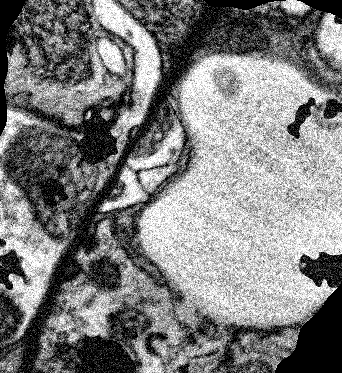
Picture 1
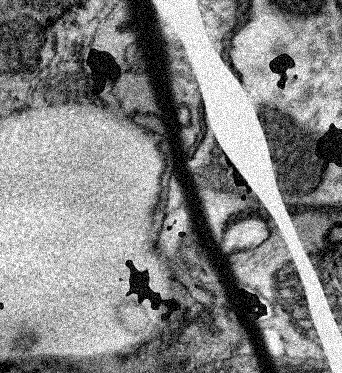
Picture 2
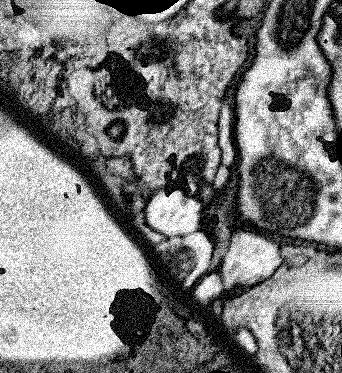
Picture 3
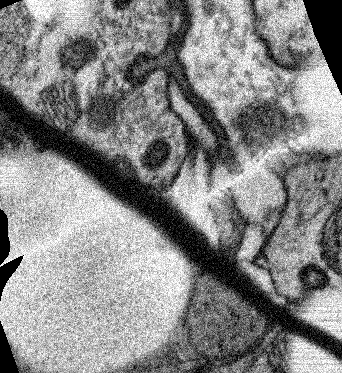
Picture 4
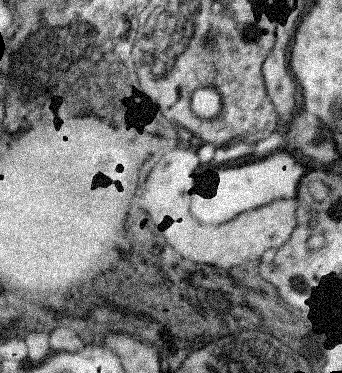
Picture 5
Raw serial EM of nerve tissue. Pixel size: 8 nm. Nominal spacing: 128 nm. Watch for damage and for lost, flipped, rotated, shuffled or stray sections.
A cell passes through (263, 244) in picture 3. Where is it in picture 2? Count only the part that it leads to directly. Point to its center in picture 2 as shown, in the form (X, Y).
(251, 233)

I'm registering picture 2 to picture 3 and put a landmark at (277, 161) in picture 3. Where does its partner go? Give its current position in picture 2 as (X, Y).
(288, 121)

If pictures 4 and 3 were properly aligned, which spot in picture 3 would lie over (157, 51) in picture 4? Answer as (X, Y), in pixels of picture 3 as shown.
(226, 77)

